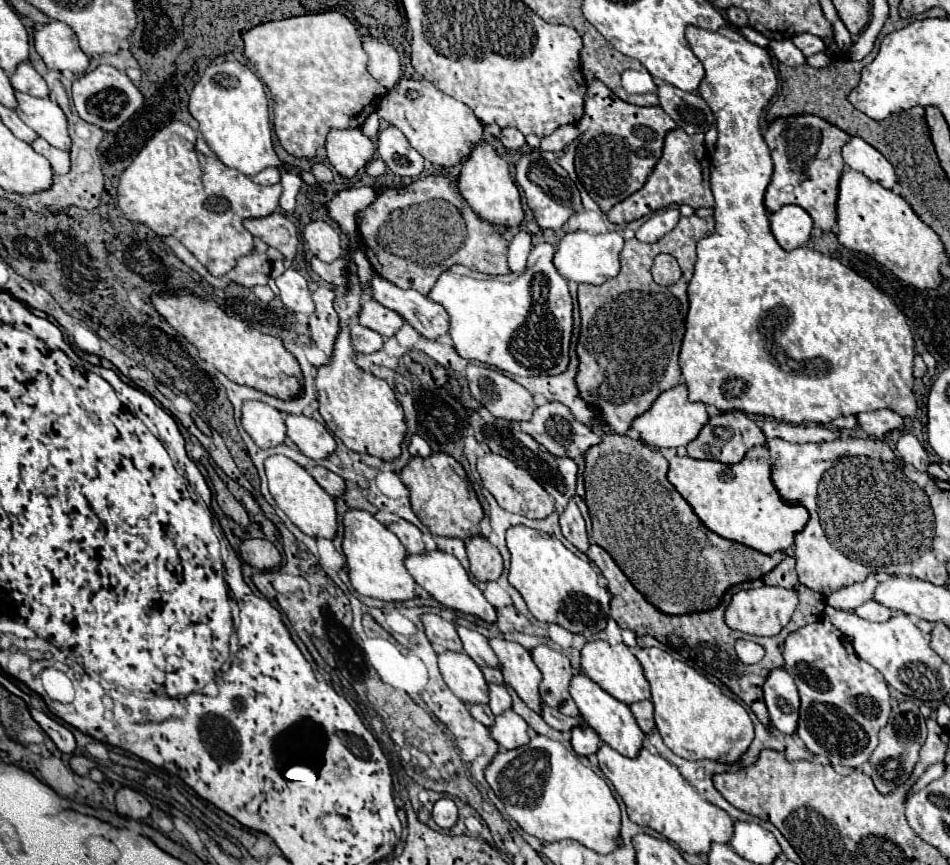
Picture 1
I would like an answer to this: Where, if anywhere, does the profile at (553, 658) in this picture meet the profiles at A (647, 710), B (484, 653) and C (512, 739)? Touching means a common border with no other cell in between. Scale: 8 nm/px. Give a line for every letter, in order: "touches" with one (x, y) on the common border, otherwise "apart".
A: apart
B: apart
C: apart

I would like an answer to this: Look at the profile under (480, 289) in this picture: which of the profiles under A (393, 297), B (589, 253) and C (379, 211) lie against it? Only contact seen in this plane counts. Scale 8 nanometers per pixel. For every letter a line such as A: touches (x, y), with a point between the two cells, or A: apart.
A: touches (444, 308)
B: touches (557, 269)
C: touches (469, 269)

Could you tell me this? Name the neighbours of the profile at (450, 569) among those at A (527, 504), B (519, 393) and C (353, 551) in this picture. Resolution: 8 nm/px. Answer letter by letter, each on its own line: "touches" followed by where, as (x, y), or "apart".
A: apart
B: apart
C: touches (408, 571)

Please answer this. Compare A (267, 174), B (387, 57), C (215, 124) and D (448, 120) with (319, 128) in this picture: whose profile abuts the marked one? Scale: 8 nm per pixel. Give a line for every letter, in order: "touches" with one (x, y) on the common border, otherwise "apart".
A: apart
B: touches (367, 67)
C: touches (269, 101)
D: touches (379, 100)

